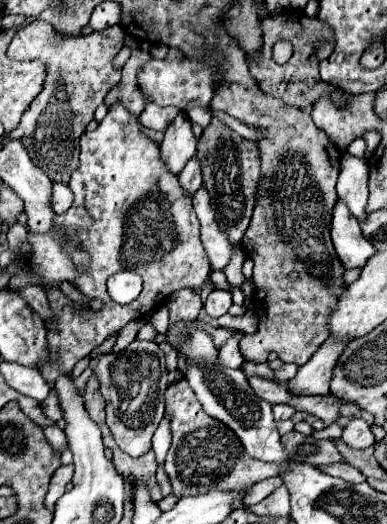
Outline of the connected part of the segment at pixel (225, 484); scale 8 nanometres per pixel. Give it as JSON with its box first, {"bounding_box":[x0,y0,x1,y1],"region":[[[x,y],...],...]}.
{"bounding_box":[165,380,279,498],"region":[[[187,380],[171,384],[165,392],[165,402],[167,402],[167,414],[171,416],[171,434],[173,434],[173,442],[165,458],[165,472],[171,480],[173,496],[177,498],[199,496],[213,490],[241,492],[241,488],[247,488],[255,482],[279,474],[277,464],[267,464],[249,458],[249,454],[241,448],[237,436],[225,424],[203,412]]]}

